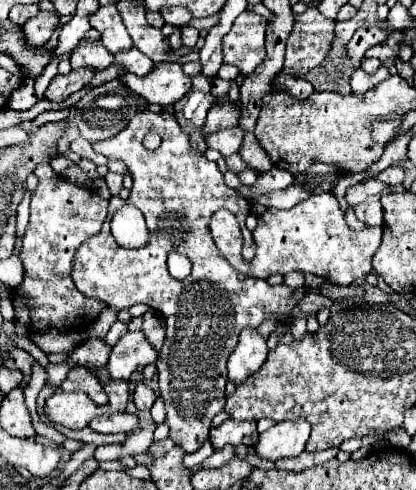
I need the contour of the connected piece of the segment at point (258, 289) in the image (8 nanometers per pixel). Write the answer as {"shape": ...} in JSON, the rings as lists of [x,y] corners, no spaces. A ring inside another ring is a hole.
{"shape":[[[137,111],[135,117],[129,121],[129,125],[121,133],[117,133],[115,137],[103,139],[103,141],[95,141],[93,151],[105,155],[107,159],[123,161],[127,165],[127,169],[131,171],[133,189],[131,189],[131,195],[127,201],[121,201],[121,199],[109,201],[109,217],[105,219],[101,233],[91,237],[87,243],[83,243],[79,247],[79,251],[75,253],[73,281],[85,297],[99,299],[115,311],[129,309],[135,303],[145,303],[163,315],[163,319],[167,323],[167,335],[165,335],[165,343],[159,351],[159,359],[155,365],[159,371],[161,399],[165,401],[165,409],[167,409],[165,423],[169,425],[169,439],[175,445],[179,445],[185,453],[195,453],[209,439],[209,429],[211,429],[213,417],[219,411],[223,411],[223,407],[225,407],[227,357],[233,353],[233,349],[239,341],[239,333],[245,327],[259,327],[265,319],[273,319],[279,323],[285,323],[285,319],[287,319],[287,323],[291,323],[293,319],[299,319],[299,317],[305,317],[305,319],[317,317],[317,313],[321,309],[333,307],[335,303],[339,303],[339,299],[329,299],[311,287],[301,287],[301,289],[289,289],[287,285],[273,287],[263,279],[253,279],[253,277],[239,273],[219,253],[219,249],[215,247],[215,241],[211,237],[211,231],[209,231],[209,221],[211,221],[215,211],[227,209],[227,211],[237,215],[237,221],[239,221],[241,231],[243,231],[243,239],[245,239],[243,241],[243,259],[253,259],[255,241],[253,241],[251,231],[245,227],[245,219],[249,215],[249,203],[243,201],[243,197],[239,197],[233,189],[229,189],[225,185],[223,173],[217,169],[217,163],[207,161],[201,153],[191,151],[189,137],[181,131],[181,127],[173,115]],[[149,131],[155,131],[161,135],[161,147],[155,151],[147,151],[143,147],[143,137]],[[121,203],[123,205],[129,203],[145,215],[147,229],[149,229],[149,245],[147,247],[123,249],[115,243],[115,239],[109,231],[109,223],[111,223],[115,211],[121,209]],[[169,251],[179,251],[191,259],[193,271],[187,279],[177,281],[169,275],[167,263],[165,263]]]}

